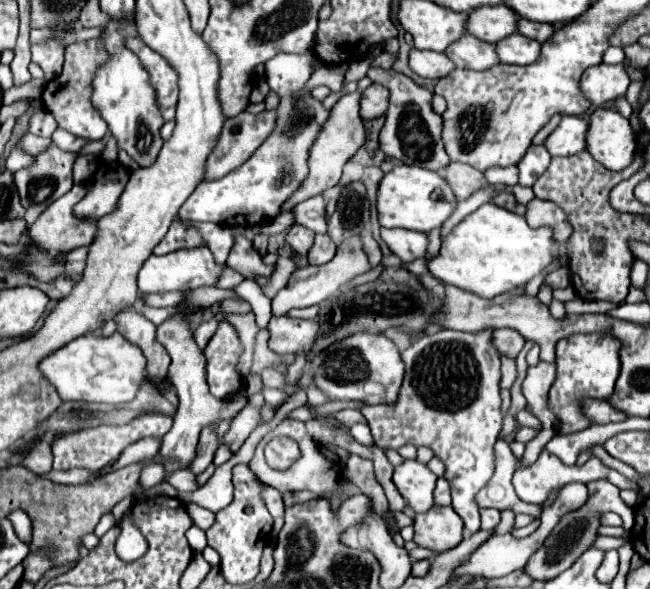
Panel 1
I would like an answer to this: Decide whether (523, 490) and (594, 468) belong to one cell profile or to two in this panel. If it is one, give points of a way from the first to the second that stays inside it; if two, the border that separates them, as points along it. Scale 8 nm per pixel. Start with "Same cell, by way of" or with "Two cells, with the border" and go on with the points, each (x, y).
Same cell, by way of (557, 472)

